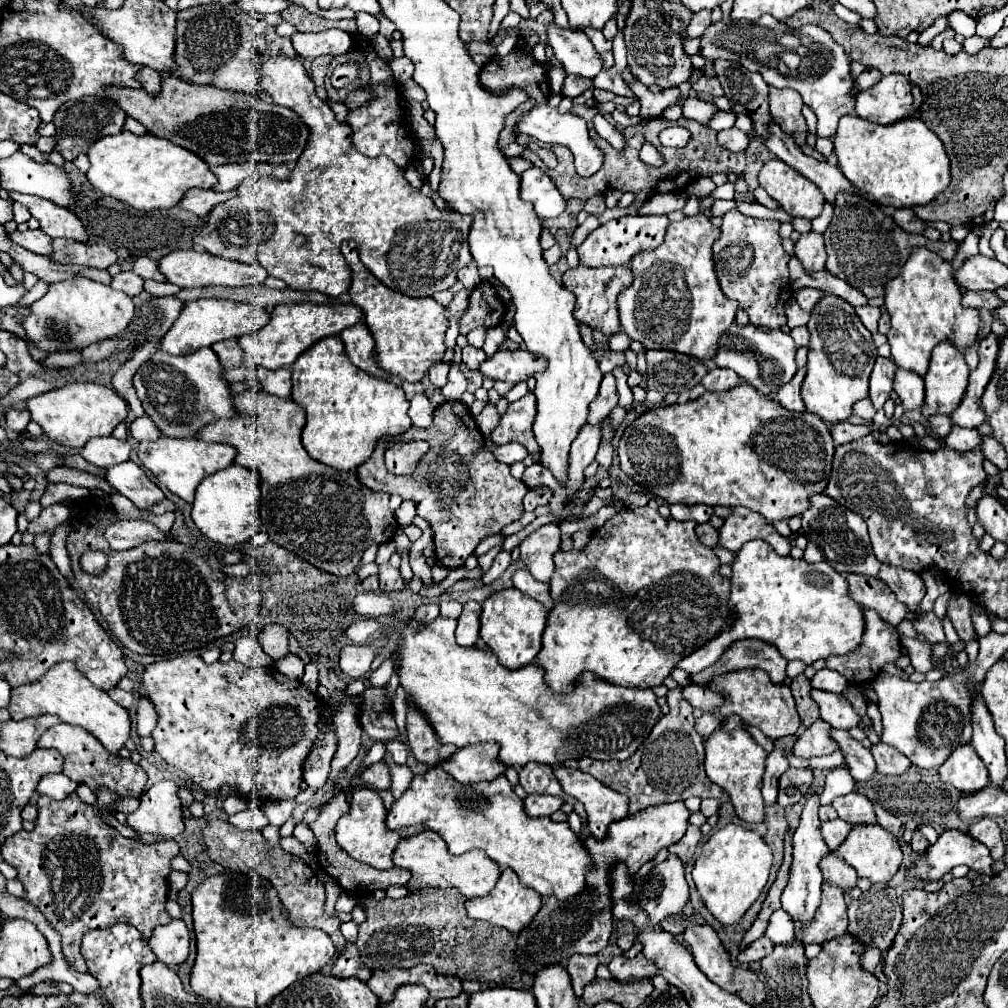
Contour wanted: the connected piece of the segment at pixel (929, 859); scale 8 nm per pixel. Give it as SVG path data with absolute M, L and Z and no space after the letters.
M947 830L939 836L939 840L927 848L927 852L923 856L919 856L913 866L909 868L905 880L911 884L911 882L933 882L933 880L941 880L951 868L959 866L959 864L965 864L969 866L969 870L977 872L977 874L985 874L985 876L995 876L995 870L993 870L993 858L987 850L987 846L983 846L981 842L973 840L969 834L965 832L959 832L959 830Z

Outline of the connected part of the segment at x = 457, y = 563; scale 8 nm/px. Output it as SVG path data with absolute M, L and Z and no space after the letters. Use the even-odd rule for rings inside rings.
M445 402L435 410L433 424L423 428L423 440L431 442L431 450L411 478L387 472L383 462L383 440L387 438L381 438L369 460L361 464L359 478L371 490L399 494L403 500L413 500L421 518L435 518L433 542L435 558L441 566L449 570L461 568L483 538L499 534L507 524L521 518L523 496L529 488L523 480L509 474L507 464L497 462L487 448L481 448L483 436L463 402Z

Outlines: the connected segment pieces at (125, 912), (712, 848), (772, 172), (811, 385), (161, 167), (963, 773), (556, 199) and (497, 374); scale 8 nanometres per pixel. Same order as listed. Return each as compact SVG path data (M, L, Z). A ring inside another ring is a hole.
M69 794L59 802L41 796L37 808L41 814L35 820L35 830L21 830L7 838L1 854L19 872L17 878L25 886L23 900L39 906L61 934L61 950L69 966L87 972L79 950L81 938L89 930L105 928L119 920L133 924L143 938L149 938L155 926L171 922L165 902L169 892L167 876L173 870L169 862L179 854L175 840L153 844L127 840L107 826L93 806L83 804L77 794Z
M727 824L725 828L717 830L703 846L699 858L695 860L693 882L707 910L723 926L729 926L739 922L741 916L749 910L749 906L757 900L763 886L767 884L771 864L773 864L771 848L757 832L737 824Z
M777 158L765 162L759 172L759 184L793 218L813 220L823 210L825 198L821 190Z
M833 294L821 298L811 312L807 328L811 332L811 344L807 376L801 386L805 408L829 424L845 422L853 414L853 404L869 396L869 376L877 358L877 346L853 306Z
M121 130L117 136L103 136L89 148L87 156L93 164L93 172L89 166L87 178L99 192L145 212L171 208L181 202L189 188L213 188L217 182L215 174L197 154L149 132L137 136L129 130Z
M959 746L947 762L939 768L939 776L943 782L951 784L963 794L979 792L989 784L987 768L983 766L983 760L975 756L975 750L967 746Z
M529 168L521 176L521 198L535 206L539 218L557 218L565 210L565 198L541 168Z
M499 350L481 364L479 372L493 380L505 380L515 384L525 382L527 378L543 372L545 368L547 360L543 356L521 350Z

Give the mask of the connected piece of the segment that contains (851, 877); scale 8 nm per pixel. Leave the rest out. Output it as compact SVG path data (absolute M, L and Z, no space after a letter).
M829 852L827 858L823 858L823 862L819 862L819 868L823 872L823 878L841 886L841 890L851 890L857 884L855 870L851 870L851 866L847 866L847 862L843 862L833 852Z

